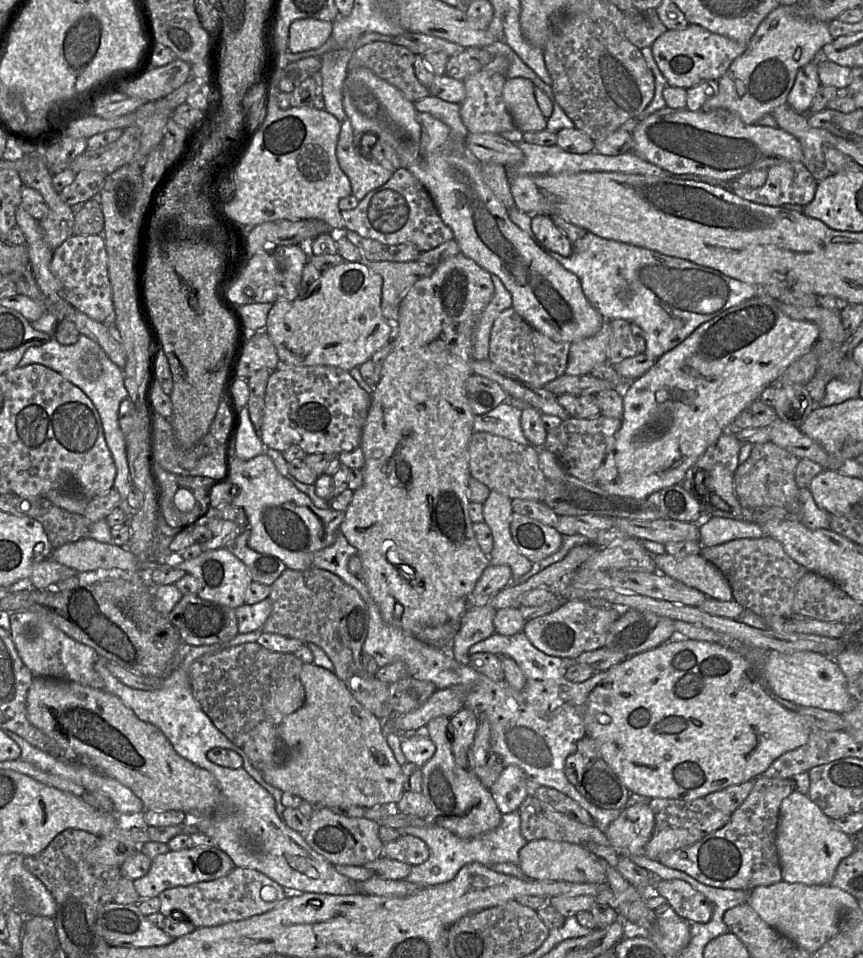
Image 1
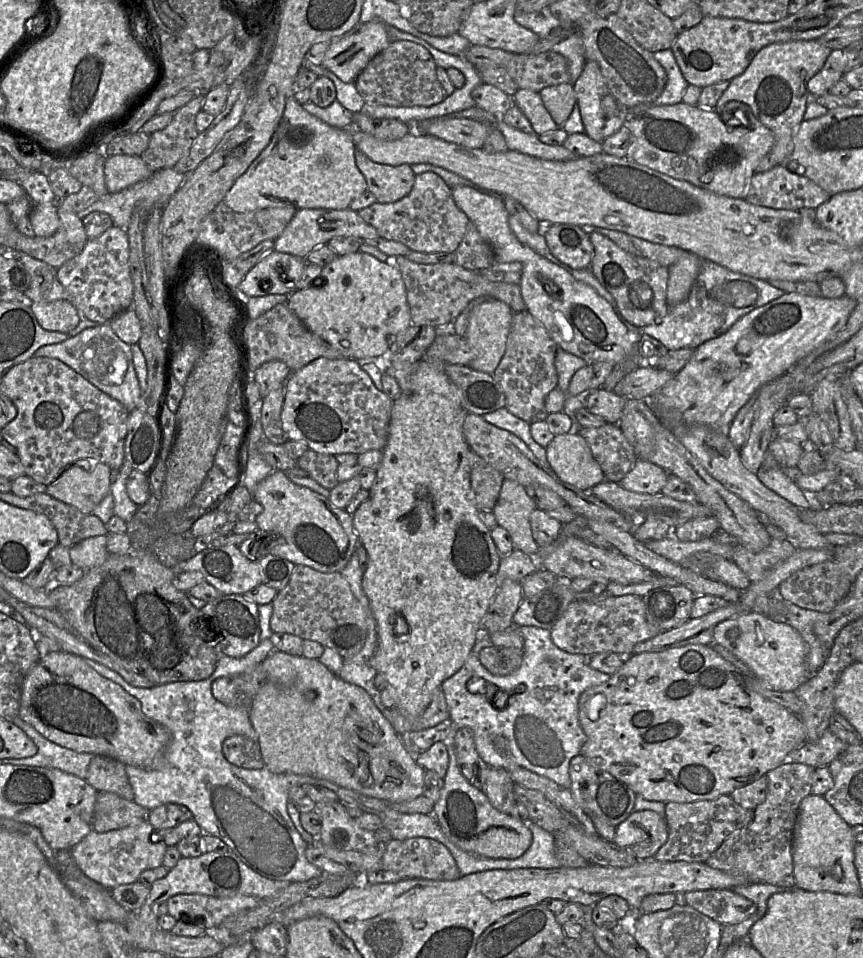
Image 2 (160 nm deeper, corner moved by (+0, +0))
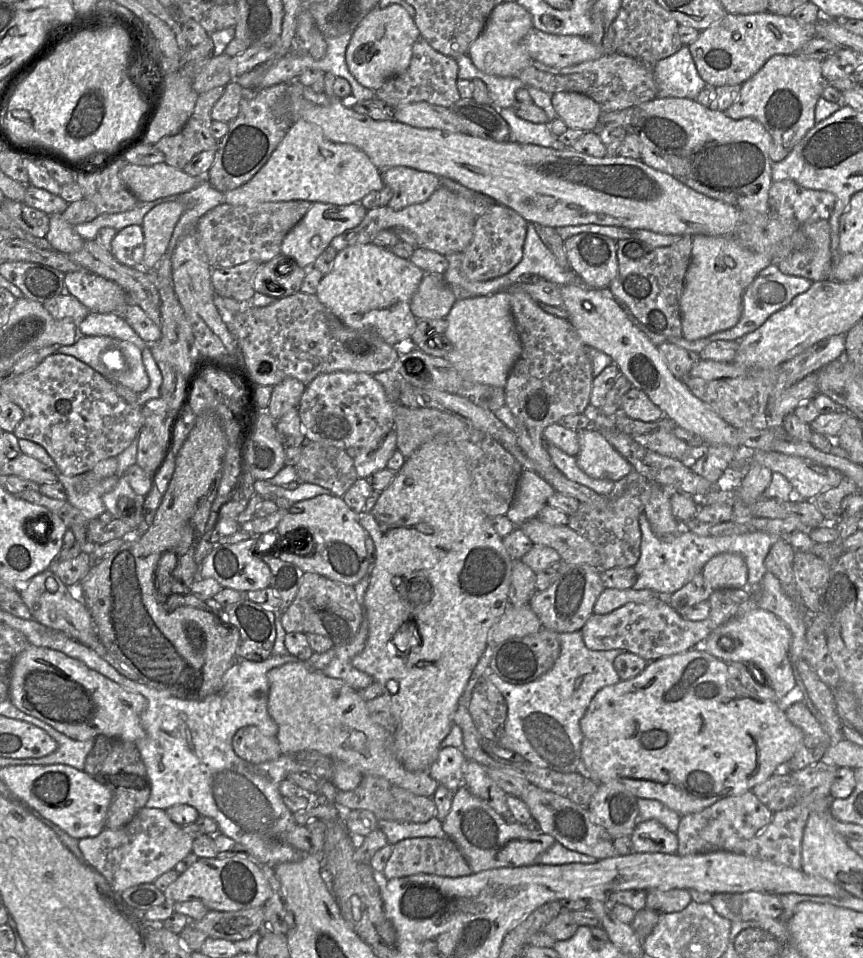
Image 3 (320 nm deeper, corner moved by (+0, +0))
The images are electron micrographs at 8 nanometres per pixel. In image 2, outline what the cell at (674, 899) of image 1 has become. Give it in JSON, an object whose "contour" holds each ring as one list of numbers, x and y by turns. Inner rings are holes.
{"contour":[[730,889,690,891,683,898,685,904,721,925,740,923,757,910,754,902]]}

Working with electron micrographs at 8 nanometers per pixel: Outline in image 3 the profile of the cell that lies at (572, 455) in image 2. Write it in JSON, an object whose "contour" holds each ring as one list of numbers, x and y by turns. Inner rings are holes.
{"contour":[[594,428,577,431,577,465,594,479,620,480,634,470,632,465]]}

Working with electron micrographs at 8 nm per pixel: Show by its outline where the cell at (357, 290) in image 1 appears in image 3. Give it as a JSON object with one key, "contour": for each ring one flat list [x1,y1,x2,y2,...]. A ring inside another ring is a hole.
{"contour":[[357,244,338,251,332,269,323,275,315,295,346,326,376,332,396,348,409,346,418,319,411,311,411,300,426,273,410,259,401,258,389,248]]}

